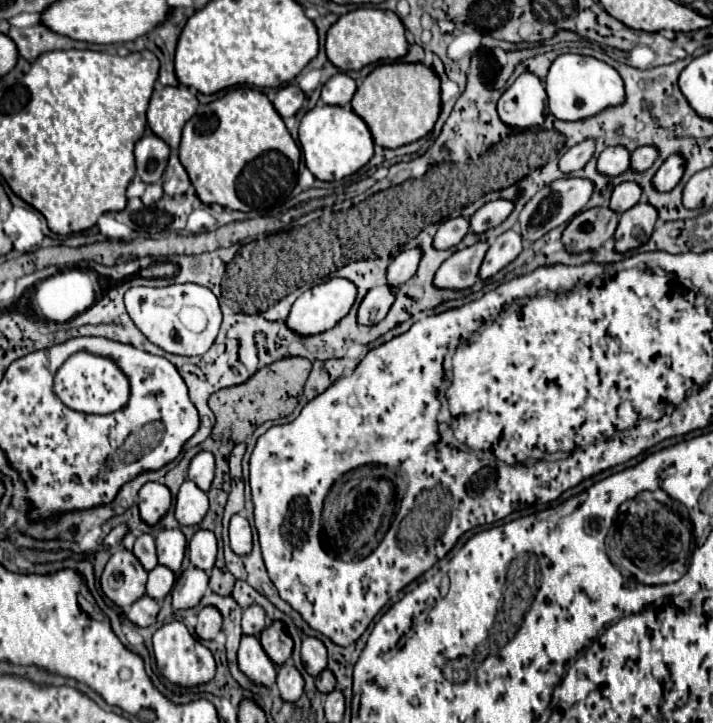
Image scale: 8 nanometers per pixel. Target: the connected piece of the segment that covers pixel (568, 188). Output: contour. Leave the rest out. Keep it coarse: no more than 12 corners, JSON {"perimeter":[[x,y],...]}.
{"perimeter":[[561,178],[519,214],[523,242],[535,242],[585,208],[593,184]]}

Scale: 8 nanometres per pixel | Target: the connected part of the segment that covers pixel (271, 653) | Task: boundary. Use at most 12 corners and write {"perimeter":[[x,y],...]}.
{"perimeter":[[271,622],[259,642],[275,666],[283,666],[293,640]]}

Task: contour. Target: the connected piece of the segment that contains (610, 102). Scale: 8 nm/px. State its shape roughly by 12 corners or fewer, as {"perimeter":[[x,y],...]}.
{"perimeter":[[563,54],[545,78],[551,114],[591,118],[625,102],[617,70]]}

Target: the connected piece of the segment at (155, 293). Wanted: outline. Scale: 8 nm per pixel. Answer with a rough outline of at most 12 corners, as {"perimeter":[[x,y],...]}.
{"perimeter":[[199,284],[129,288],[149,342],[201,356],[217,338],[217,296]]}

